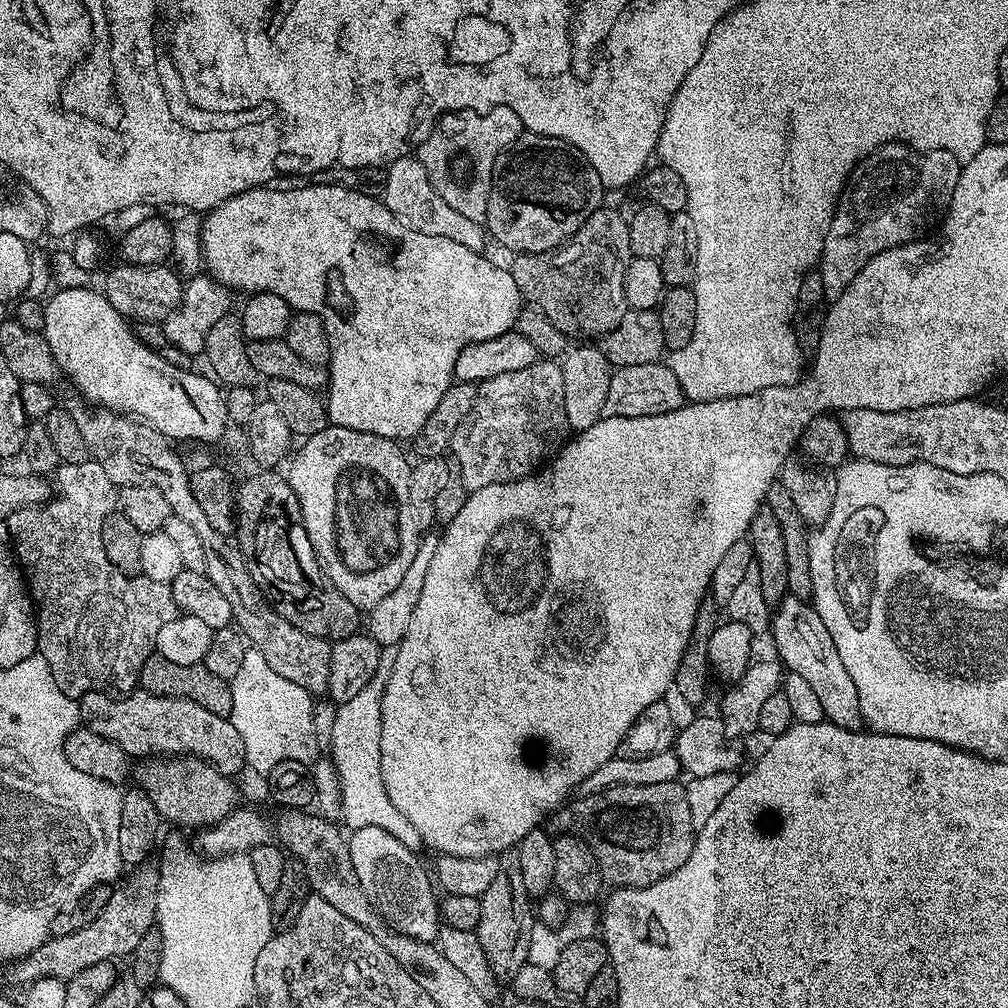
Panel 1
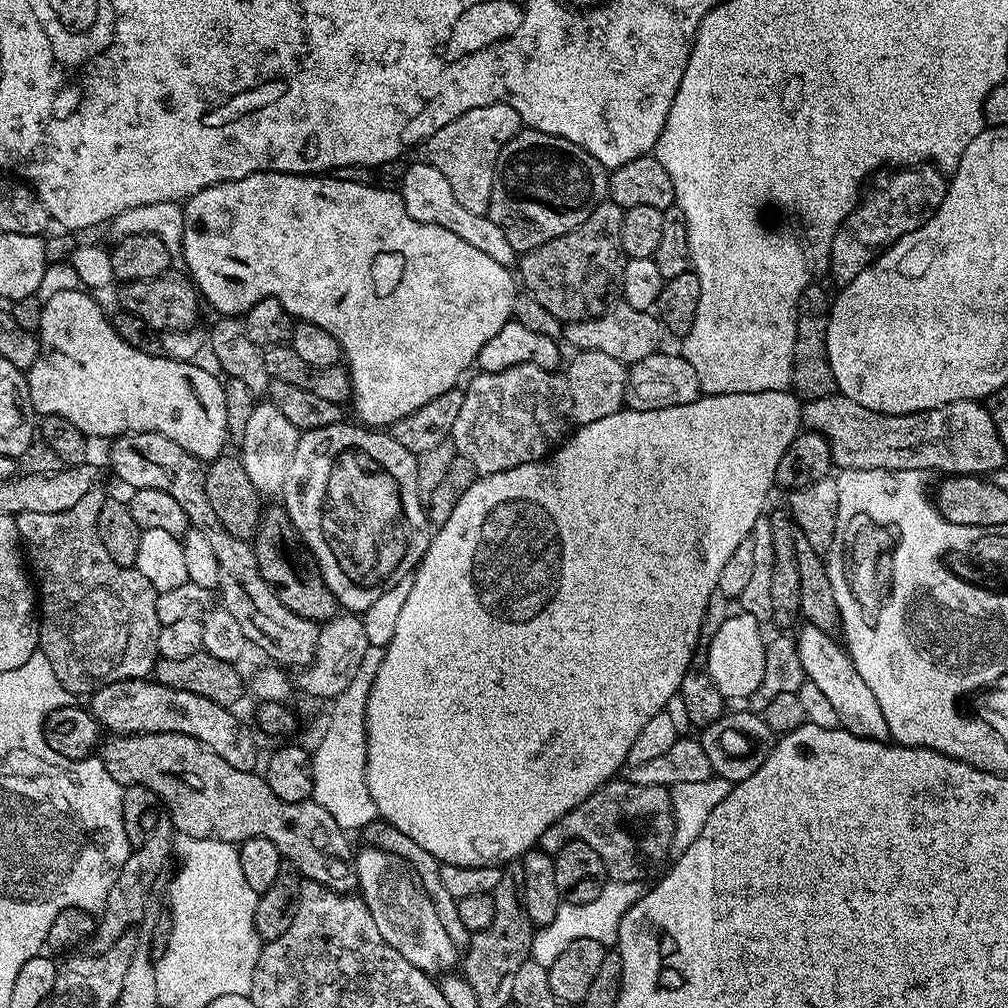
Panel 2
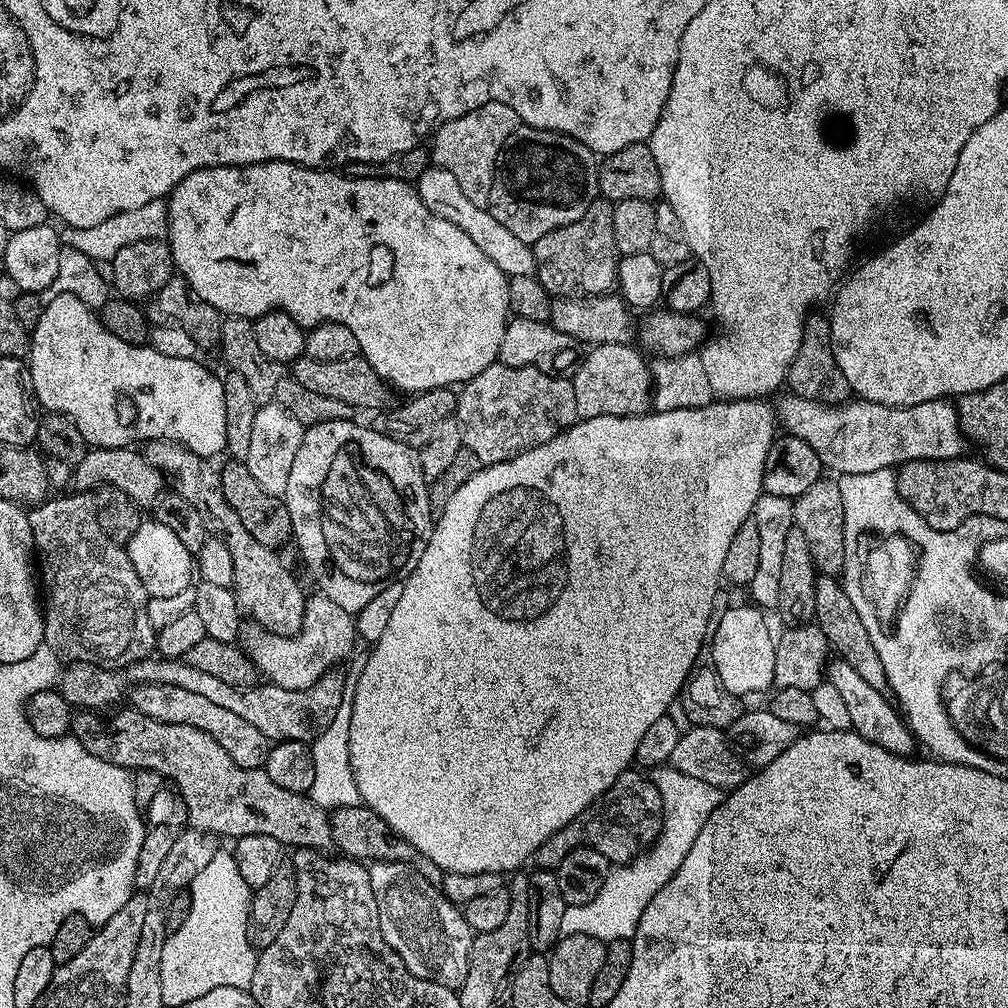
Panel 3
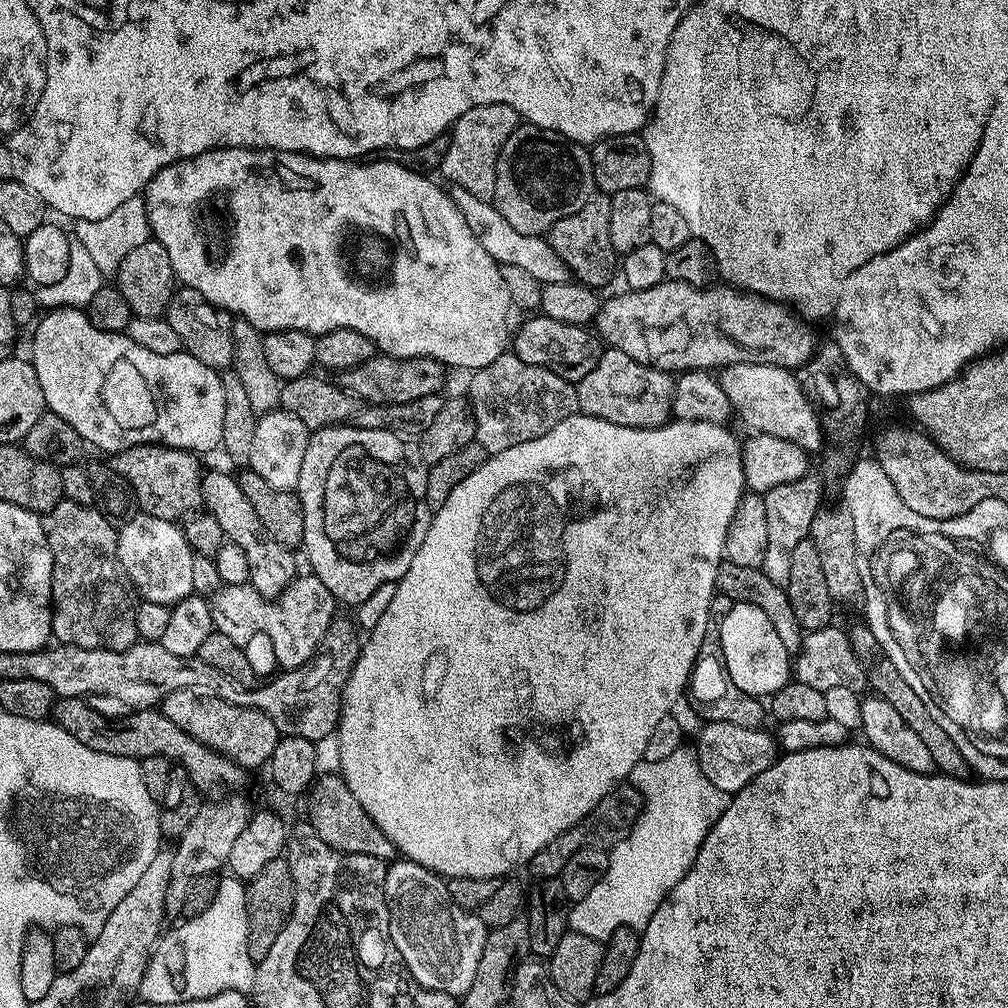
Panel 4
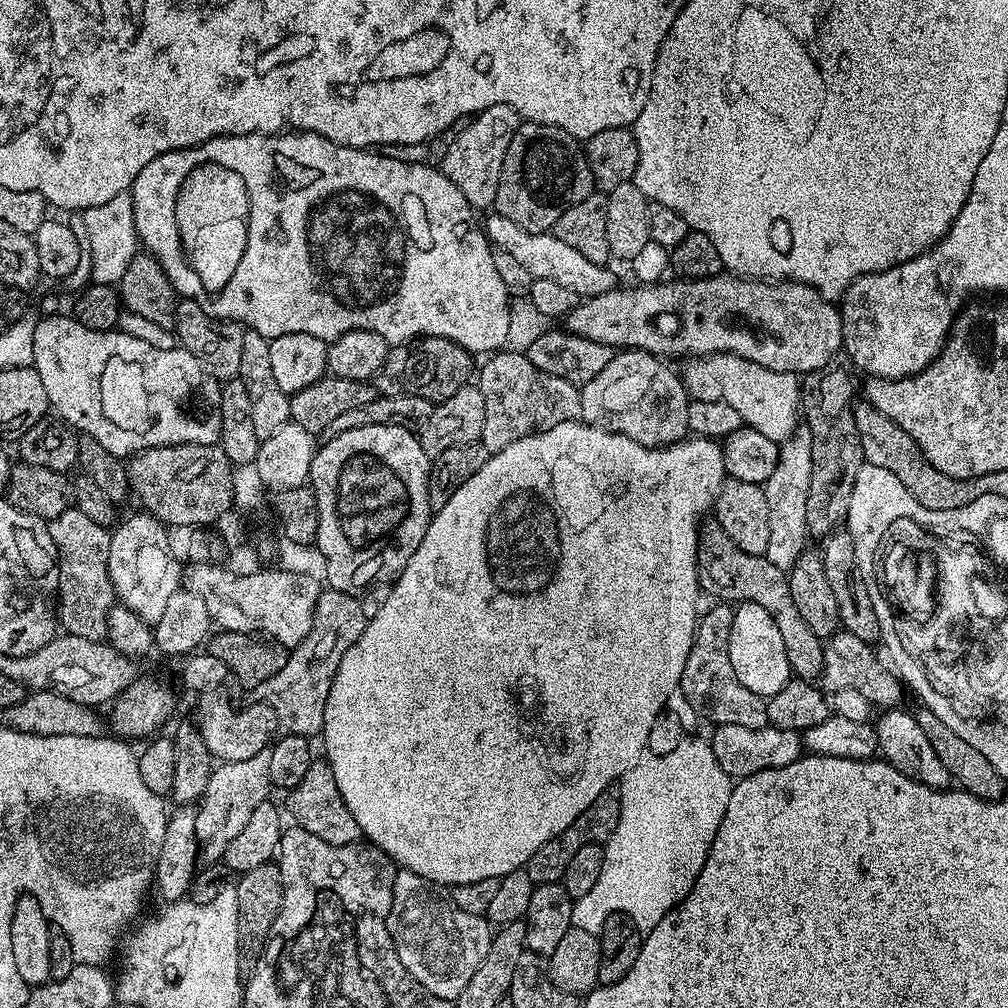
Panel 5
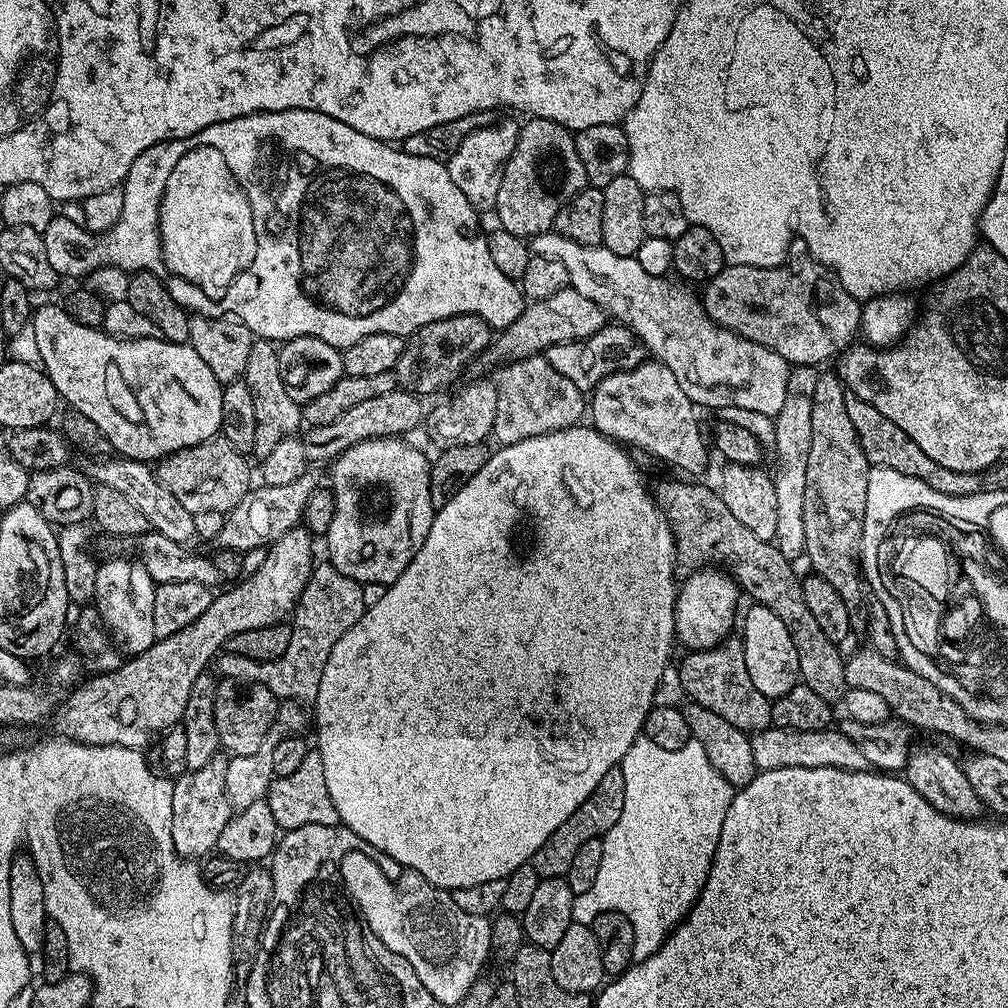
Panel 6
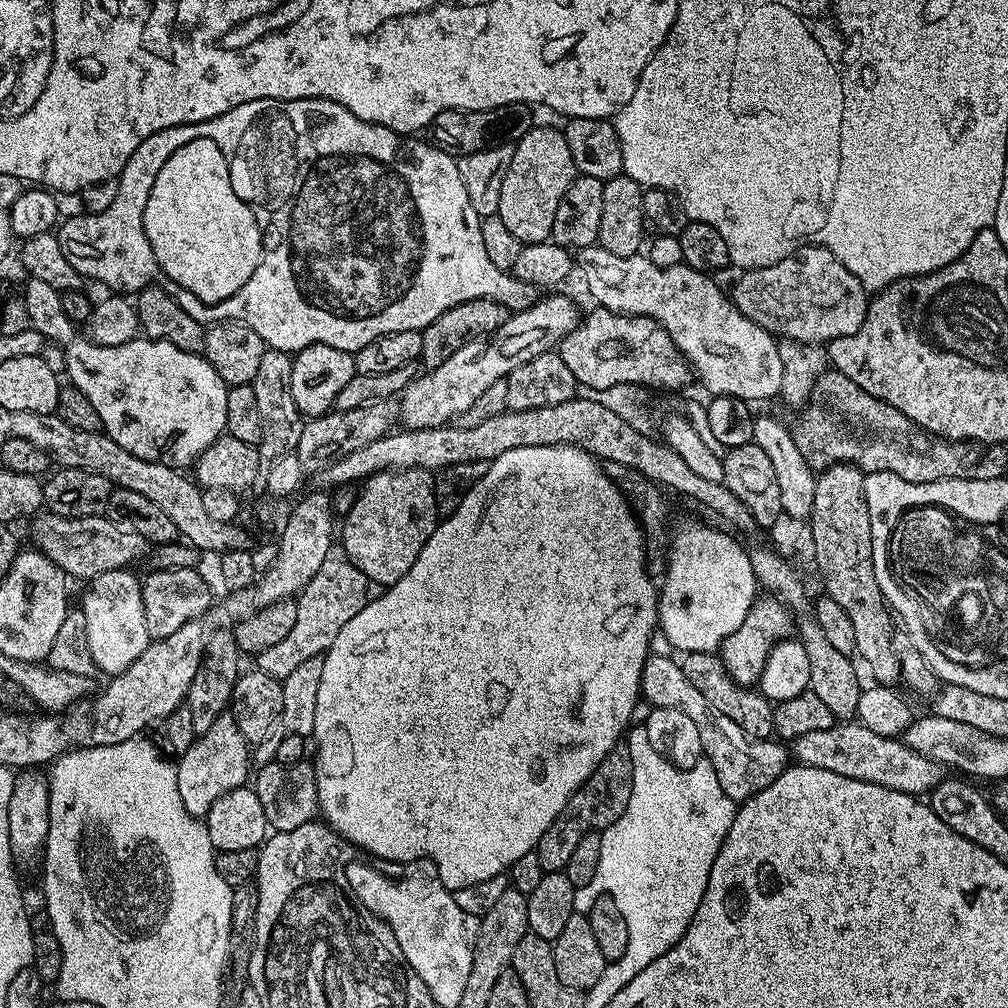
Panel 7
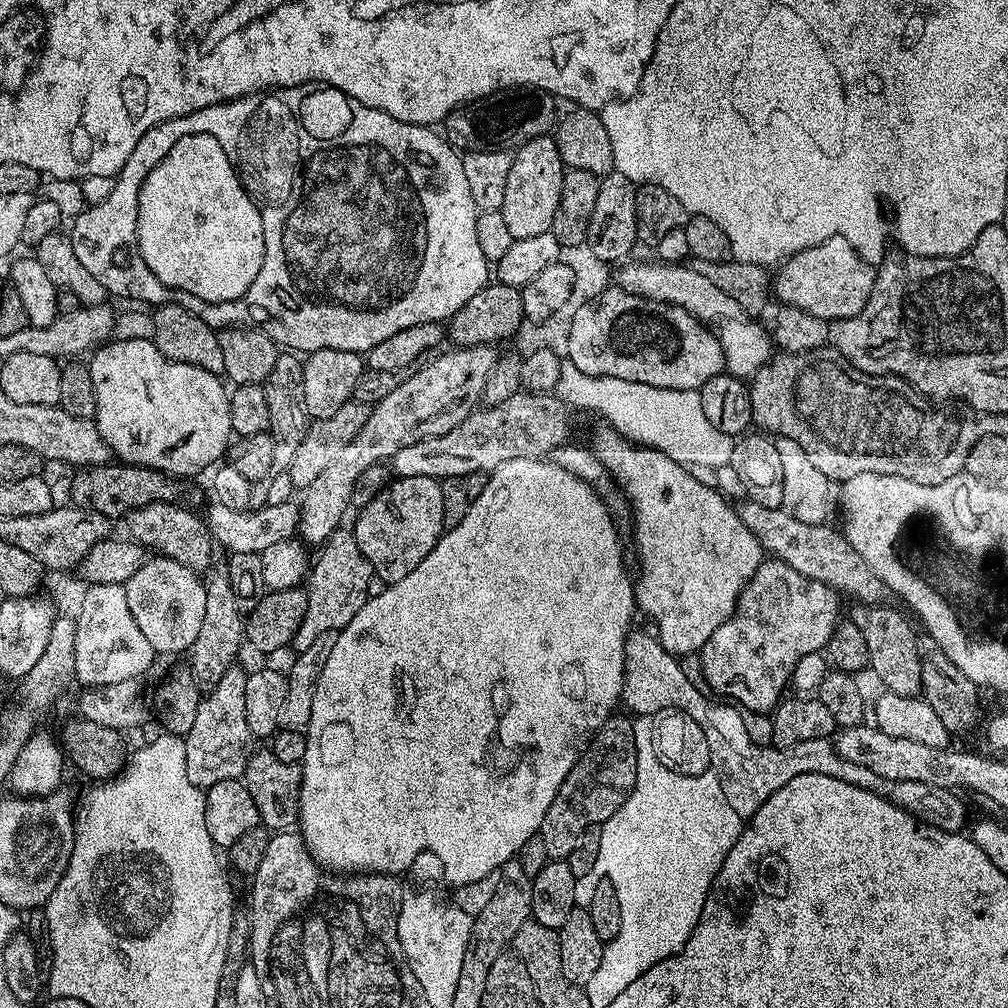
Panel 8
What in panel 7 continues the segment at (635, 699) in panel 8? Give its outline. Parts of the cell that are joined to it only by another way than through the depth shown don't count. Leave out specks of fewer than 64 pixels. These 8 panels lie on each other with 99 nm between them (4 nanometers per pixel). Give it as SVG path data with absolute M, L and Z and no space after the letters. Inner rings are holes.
M649 655L644 664L642 678L640 679L640 690L643 699L649 700L652 708L673 708L682 710L686 718L690 718L698 726L698 738L702 738L703 759L714 770L718 778L718 786L726 790L731 800L743 802L749 800L754 794L761 792L778 774L786 767L784 752L779 748L781 745L775 739L753 740L738 726L738 722L727 721L717 718L712 707L690 686L690 678L682 674L679 663L668 656Z

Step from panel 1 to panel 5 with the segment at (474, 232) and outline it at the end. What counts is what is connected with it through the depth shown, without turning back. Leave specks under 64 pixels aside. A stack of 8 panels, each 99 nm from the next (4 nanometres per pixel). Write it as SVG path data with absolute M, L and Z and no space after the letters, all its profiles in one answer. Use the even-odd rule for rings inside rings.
M492 214L488 221L484 220L482 227L496 248L506 250L506 254L511 254L524 269L530 270L533 280L550 278L554 282L562 282L562 286L574 290L580 298L597 296L617 287L618 280L611 272L611 267L590 262L590 258L578 254L574 246L566 246L566 242L554 234L522 230L522 226L517 226L515 222L510 222L510 218L499 214Z

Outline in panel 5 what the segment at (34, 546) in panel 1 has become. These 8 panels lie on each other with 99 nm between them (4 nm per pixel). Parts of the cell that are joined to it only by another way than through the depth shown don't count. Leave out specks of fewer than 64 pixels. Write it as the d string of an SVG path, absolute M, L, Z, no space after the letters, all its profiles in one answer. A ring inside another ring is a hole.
M75 506L47 521L48 533L58 558L58 624L69 636L103 641L108 635L108 613L117 603L110 580L110 538L112 532L86 518Z

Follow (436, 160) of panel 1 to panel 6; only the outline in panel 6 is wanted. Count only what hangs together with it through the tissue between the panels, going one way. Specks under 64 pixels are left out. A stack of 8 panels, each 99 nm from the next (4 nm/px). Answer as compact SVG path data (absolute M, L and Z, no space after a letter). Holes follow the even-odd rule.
M499 120L466 134L466 138L462 138L462 146L458 146L458 150L454 150L454 154L446 161L454 186L462 190L466 202L470 202L470 206L480 214L491 213L495 209L504 167L510 154L514 154L520 137L520 124L517 121Z

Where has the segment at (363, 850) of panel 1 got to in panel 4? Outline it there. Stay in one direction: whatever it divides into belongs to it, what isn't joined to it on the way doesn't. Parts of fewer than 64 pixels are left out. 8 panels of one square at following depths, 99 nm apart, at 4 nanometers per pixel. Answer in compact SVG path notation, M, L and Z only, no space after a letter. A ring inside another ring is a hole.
M403 858L388 864L388 873L384 879L384 901L388 903L388 934L392 937L392 944L398 950L409 976L424 988L462 997L473 985L478 960L482 957L489 933L479 915L475 911L459 908L450 898L447 883L435 872Z

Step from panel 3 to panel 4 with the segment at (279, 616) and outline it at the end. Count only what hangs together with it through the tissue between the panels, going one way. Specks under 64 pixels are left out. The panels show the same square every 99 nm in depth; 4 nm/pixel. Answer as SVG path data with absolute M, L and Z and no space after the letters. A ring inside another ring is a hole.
M205 471L200 478L200 499L207 511L222 526L225 537L246 554L246 566L249 567L248 583L258 594L265 598L278 598L288 589L289 584L297 579L296 560L293 549L284 548L274 538L266 534L262 522L258 522L258 514L254 514L254 506L246 502L239 481L235 475L227 476L224 472Z

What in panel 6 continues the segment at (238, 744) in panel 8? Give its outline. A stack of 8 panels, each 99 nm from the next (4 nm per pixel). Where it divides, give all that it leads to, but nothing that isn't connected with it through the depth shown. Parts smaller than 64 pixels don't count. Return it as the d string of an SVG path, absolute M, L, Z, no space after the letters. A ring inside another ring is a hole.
M217 754L213 759L187 774L176 777L172 786L172 837L176 854L181 858L204 858L215 849L226 822L234 814L226 790L228 760Z

